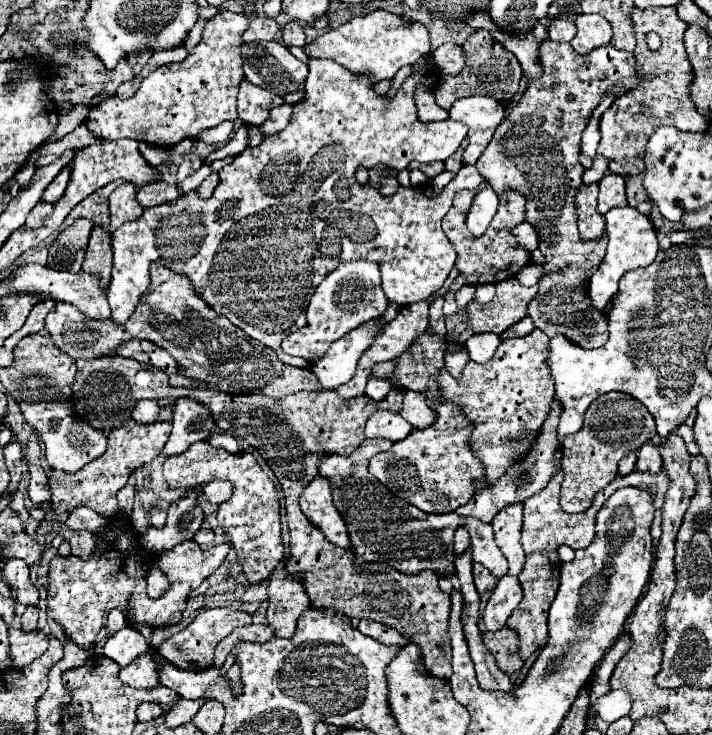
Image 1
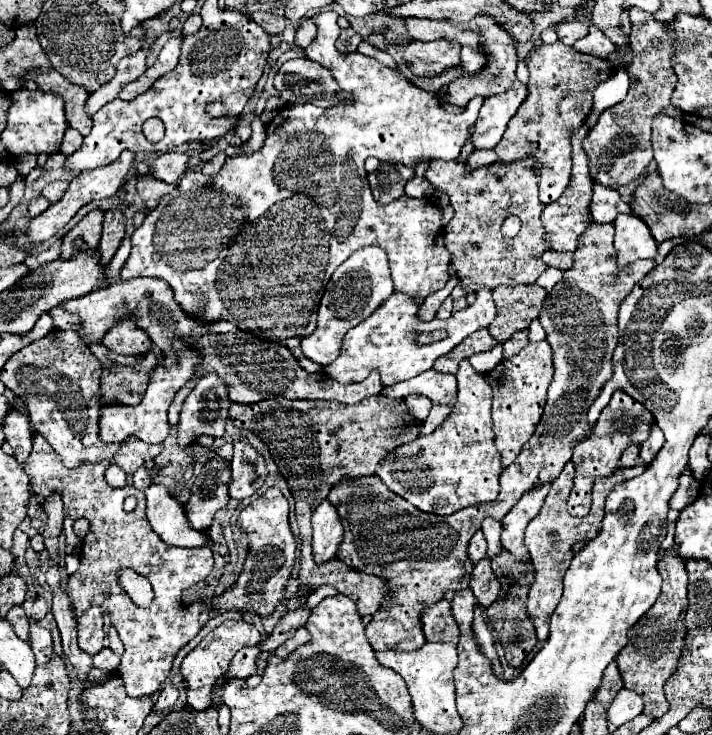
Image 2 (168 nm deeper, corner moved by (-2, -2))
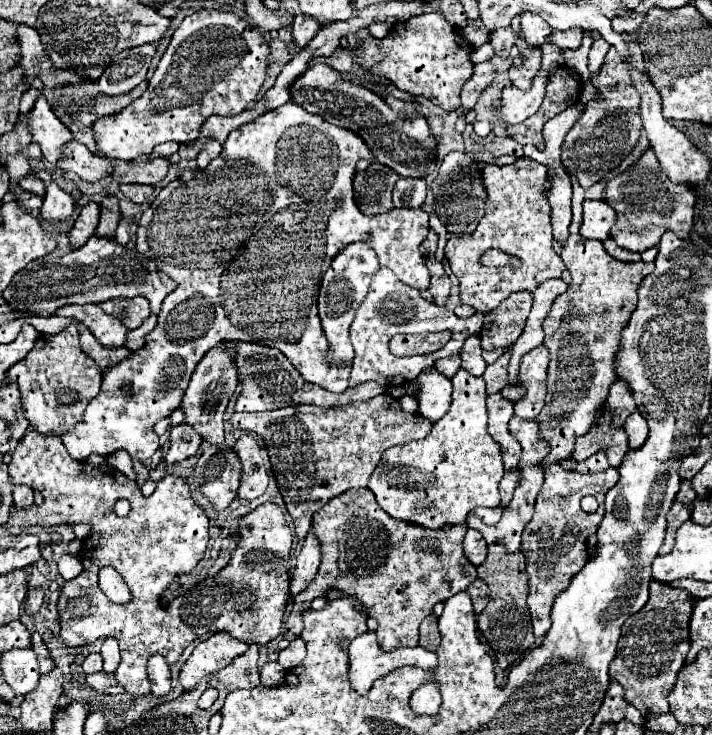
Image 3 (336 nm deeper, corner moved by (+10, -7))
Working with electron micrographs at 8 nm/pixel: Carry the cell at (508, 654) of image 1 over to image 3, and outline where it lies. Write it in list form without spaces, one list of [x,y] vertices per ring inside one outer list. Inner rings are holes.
[[[500,543],[488,545],[488,557],[478,567],[478,577],[490,587],[490,601],[488,601],[486,609],[476,617],[478,629],[486,637],[488,645],[494,649],[498,667],[508,669],[534,645],[530,615],[526,609],[528,575],[526,575],[524,553],[522,551],[508,553],[508,551],[504,551],[504,547],[500,547]]]

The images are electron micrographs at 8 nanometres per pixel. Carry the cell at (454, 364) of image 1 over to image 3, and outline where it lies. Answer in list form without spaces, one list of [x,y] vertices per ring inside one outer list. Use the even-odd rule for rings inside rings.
[[[460,369],[452,377],[452,385],[452,405],[448,413],[434,423],[422,441],[386,449],[368,483],[368,489],[388,515],[430,529],[466,523],[470,509],[498,507],[500,503],[498,483],[502,479],[502,453],[486,429],[484,379]]]

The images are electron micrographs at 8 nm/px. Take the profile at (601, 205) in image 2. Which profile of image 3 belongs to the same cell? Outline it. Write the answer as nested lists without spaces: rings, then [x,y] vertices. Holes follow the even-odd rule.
[[[584,201],[584,221],[580,235],[588,239],[608,239],[610,229],[616,223],[616,211],[606,201]]]

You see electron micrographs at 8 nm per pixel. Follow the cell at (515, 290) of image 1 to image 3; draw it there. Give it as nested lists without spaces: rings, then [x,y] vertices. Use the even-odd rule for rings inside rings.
[[[528,291],[512,293],[504,299],[496,309],[484,315],[484,327],[480,331],[482,349],[506,349],[512,347],[514,341],[520,337],[526,317],[532,307],[532,295]]]

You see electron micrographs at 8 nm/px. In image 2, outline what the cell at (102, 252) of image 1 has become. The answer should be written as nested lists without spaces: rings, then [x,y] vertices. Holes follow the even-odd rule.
[[[116,208],[108,210],[106,218],[104,218],[102,240],[100,240],[100,246],[98,246],[98,250],[102,254],[102,260],[100,260],[102,266],[106,266],[114,258],[124,234],[126,232],[124,232],[124,216],[122,216],[122,212],[116,210]]]

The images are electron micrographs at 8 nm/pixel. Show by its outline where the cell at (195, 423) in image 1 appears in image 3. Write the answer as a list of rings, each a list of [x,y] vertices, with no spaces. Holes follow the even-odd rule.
[[[222,343],[204,355],[204,359],[196,365],[196,371],[192,373],[190,385],[182,397],[182,413],[184,423],[190,425],[194,431],[200,433],[204,441],[210,445],[222,445],[224,443],[224,411],[230,401],[230,397],[236,391],[236,367],[232,367],[232,355],[228,355],[232,347],[224,347]]]

